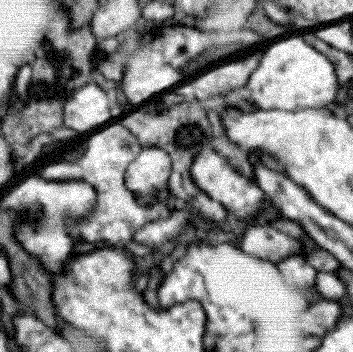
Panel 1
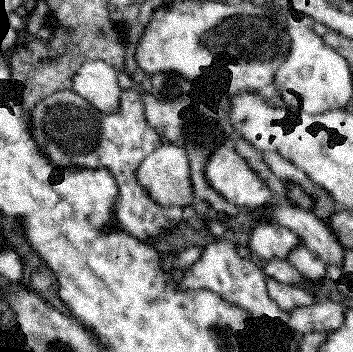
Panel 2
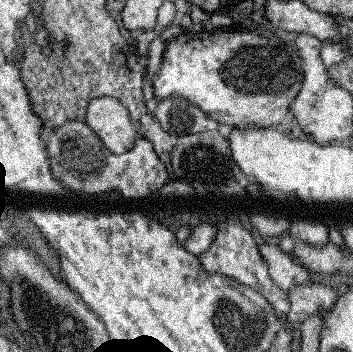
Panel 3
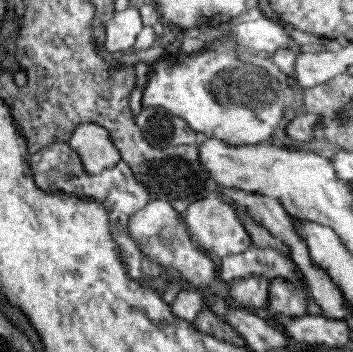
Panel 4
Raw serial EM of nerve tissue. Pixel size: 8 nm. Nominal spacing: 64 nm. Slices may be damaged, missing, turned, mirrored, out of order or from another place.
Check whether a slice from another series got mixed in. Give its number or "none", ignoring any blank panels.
none

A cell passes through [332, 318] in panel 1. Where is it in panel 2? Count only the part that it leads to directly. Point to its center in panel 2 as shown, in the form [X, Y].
[319, 317]

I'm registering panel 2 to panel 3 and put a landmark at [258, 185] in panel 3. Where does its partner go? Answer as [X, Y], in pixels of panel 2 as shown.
[248, 144]

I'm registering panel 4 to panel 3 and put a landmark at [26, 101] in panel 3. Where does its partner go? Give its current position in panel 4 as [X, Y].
[7, 129]

